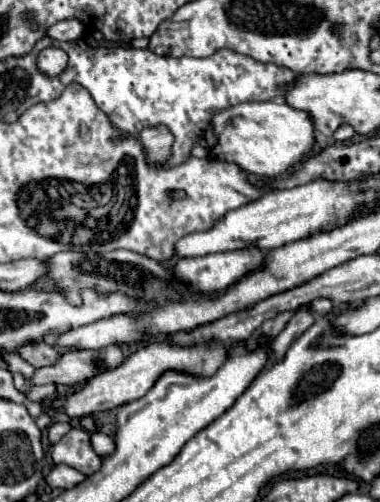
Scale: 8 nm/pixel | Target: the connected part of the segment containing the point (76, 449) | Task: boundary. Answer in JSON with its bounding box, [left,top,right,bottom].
[51,429,101,475]

